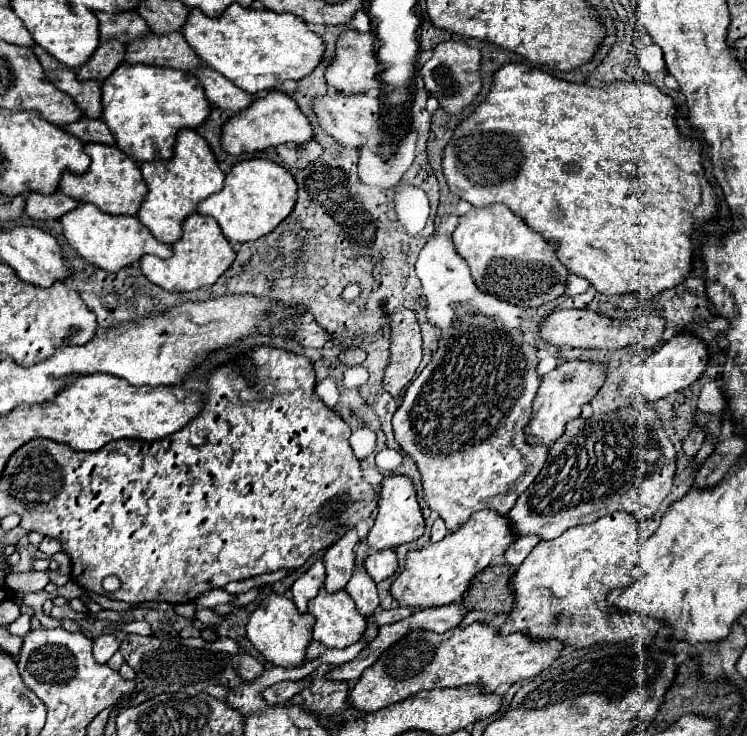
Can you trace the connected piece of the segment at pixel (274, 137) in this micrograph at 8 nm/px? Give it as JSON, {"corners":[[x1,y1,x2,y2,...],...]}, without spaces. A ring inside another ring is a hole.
{"corners":[[278,90,270,92,266,98,256,98,244,112,232,116,222,128,222,148,234,156,240,156,246,152,250,154,262,152,288,142,304,144,304,142,310,142,312,138,314,138,314,130,310,120,300,112,298,104,288,94]]}

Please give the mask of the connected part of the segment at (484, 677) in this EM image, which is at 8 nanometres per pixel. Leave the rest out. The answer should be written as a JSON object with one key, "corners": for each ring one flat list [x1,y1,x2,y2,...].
{"corners":[[474,622,466,628,458,626,446,634,430,630,408,632,362,674,350,692,350,704,364,712,374,712,422,690,458,688,466,684,484,684,488,692,494,692,500,684,514,684,540,674,560,656,562,648,564,644,560,640,534,640,526,634,502,636,498,628,486,622]]}

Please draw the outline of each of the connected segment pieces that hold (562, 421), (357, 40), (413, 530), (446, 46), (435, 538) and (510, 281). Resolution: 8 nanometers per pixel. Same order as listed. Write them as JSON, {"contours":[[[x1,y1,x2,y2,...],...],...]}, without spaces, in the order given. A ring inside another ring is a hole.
{"contours":[[[572,360,556,366,552,372,548,372,538,388,538,394,534,398,532,406,532,420,530,420,530,442,532,444,544,444,550,446,556,442,556,438,562,436,564,426,580,416,580,408,590,402,596,392,602,388,606,380,606,368,598,362,590,360]],[[346,30,338,38,336,58,328,66,326,80,336,92,342,92,342,94,372,94,374,90,378,92,384,84,378,76,378,58,376,58,374,36,372,34,360,34,356,30]],[[386,476,382,482,382,492,378,500,378,516,376,524,366,536,366,542,372,552,386,550,386,548,396,548,400,544,408,544,418,540,424,534,424,518,422,510,416,500,416,490,414,484,410,482,408,476]],[[442,42,434,48,432,58,420,68,420,76,426,84,426,90,430,96,438,100,438,104,448,114,462,114,464,108,468,108,478,92,482,90,482,76,480,76,480,50,464,44,464,42]],[[436,518,434,524,432,524,432,530,430,530,430,540,432,542,440,542,446,538,446,526,444,526,444,520,442,518]],[[504,204,472,208,468,214,460,216,452,240,458,254,468,262,478,290,484,294,508,304,538,308,566,292,568,270,556,258,556,244,534,232]]]}

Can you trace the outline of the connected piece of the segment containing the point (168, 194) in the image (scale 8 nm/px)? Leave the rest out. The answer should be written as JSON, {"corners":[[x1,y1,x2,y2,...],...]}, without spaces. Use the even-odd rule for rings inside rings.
{"corners":[[182,130,176,136,174,158,168,162,148,162,140,164,144,182,148,186,148,196,138,212,138,220,154,234,156,240,164,244,174,244,182,238,182,222,196,212,196,206,214,192,222,190,224,172,218,168,216,156,208,142,194,130]]}

